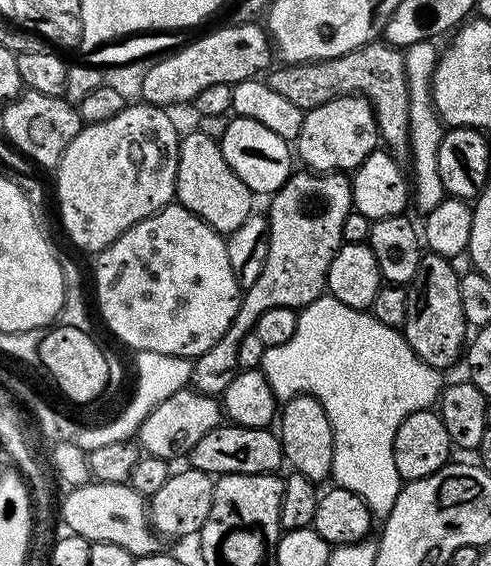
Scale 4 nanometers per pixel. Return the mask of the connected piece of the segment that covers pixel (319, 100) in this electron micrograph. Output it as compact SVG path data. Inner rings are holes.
M372 42L357 50L352 50L338 58L328 58L322 62L290 62L270 69L267 74L269 87L279 92L279 96L291 100L295 108L307 111L327 104L332 98L348 97L359 93L372 103L377 94L385 94L389 102L393 98L409 98L404 53L385 42ZM393 62L393 66L385 66ZM278 69L278 70L277 70Z

